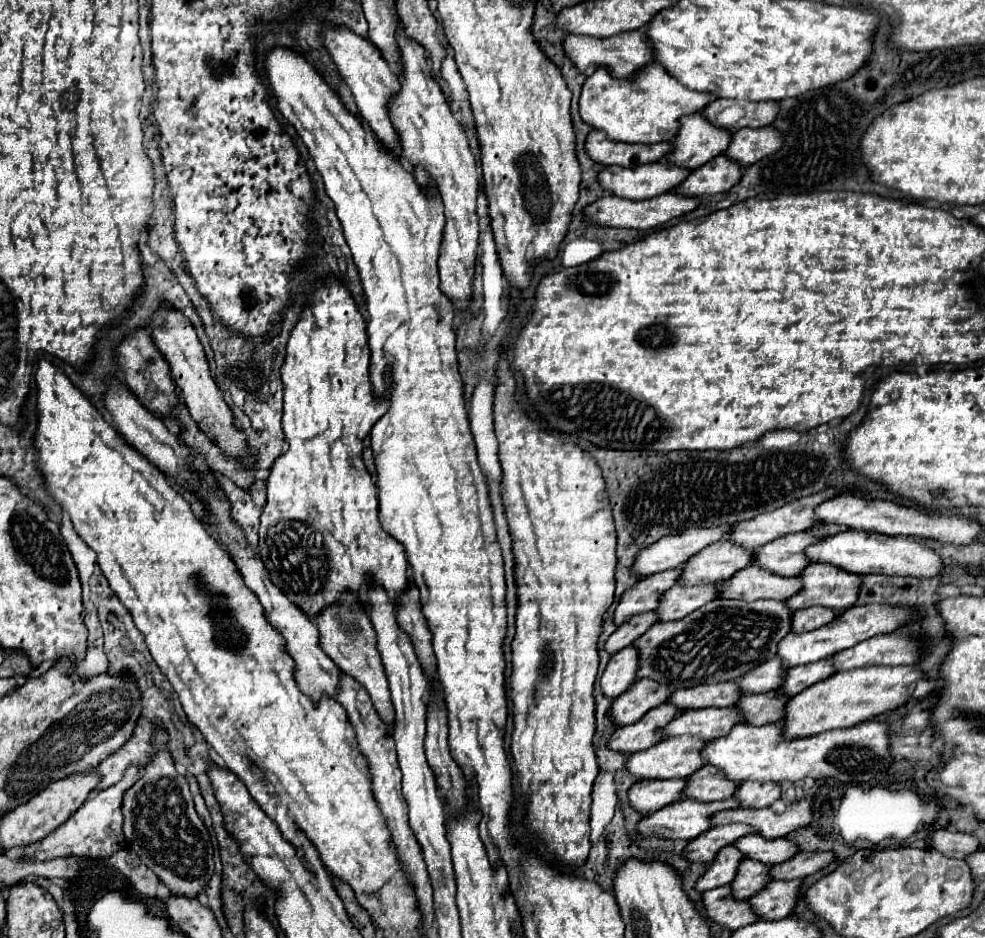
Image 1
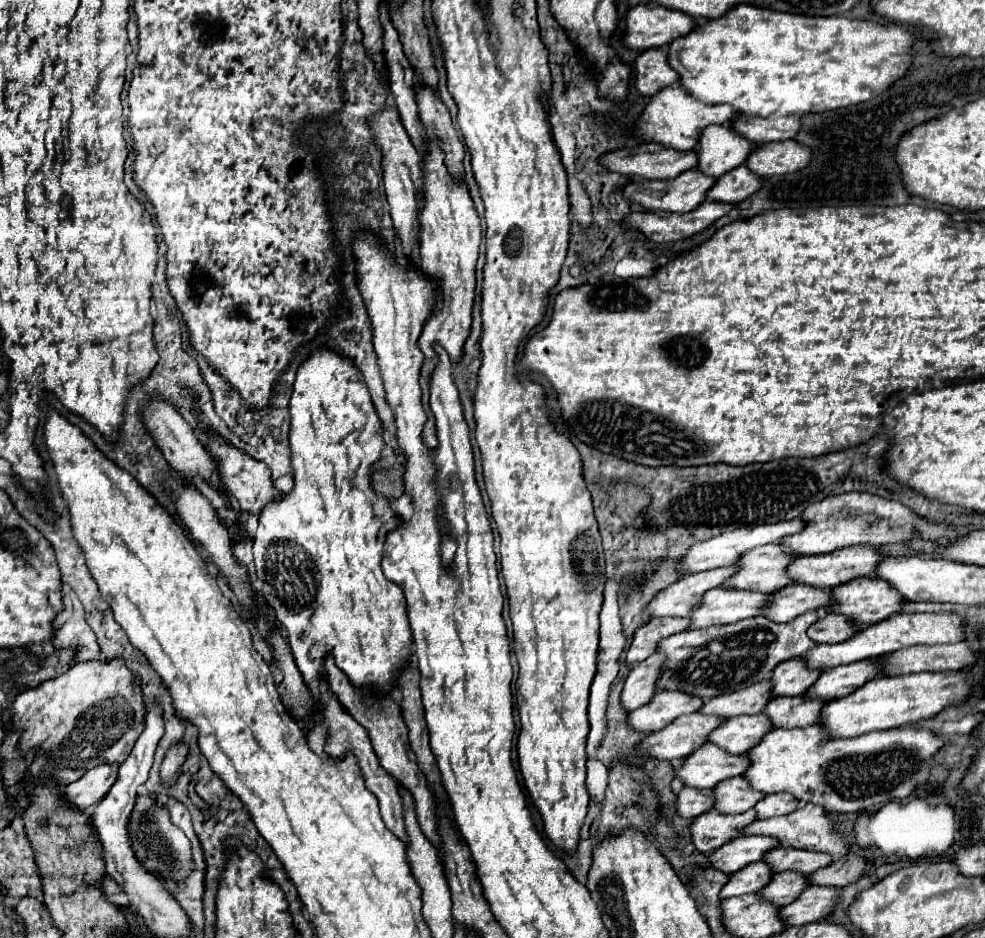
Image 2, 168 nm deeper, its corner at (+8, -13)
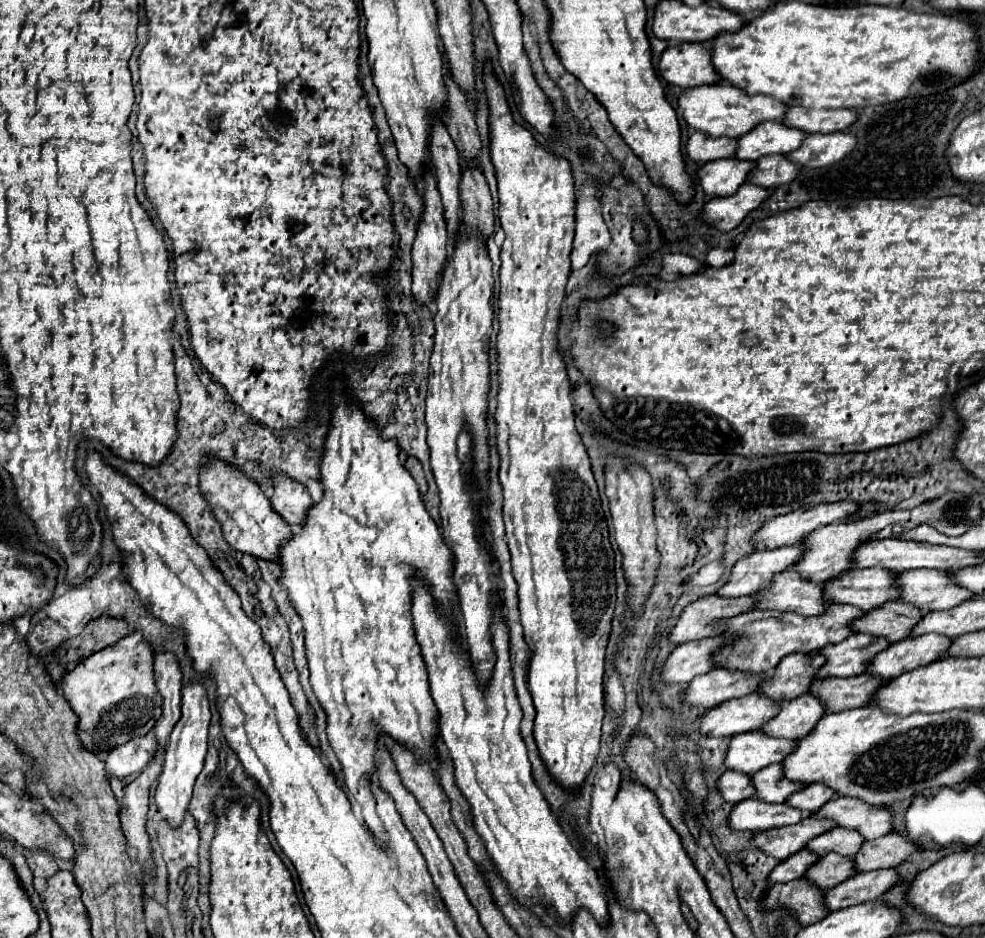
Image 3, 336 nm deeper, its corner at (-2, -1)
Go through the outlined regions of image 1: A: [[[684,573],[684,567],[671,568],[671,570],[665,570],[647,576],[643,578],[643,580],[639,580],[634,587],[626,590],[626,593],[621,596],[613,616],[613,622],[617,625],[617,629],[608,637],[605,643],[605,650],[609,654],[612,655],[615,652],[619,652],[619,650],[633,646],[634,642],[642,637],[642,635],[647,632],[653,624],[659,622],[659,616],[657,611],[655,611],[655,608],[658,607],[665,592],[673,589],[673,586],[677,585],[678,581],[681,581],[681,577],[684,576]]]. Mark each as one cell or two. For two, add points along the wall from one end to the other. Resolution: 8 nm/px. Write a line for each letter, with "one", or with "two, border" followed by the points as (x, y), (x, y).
A: two, border (654, 611), (645, 611), (632, 615), (617, 625)

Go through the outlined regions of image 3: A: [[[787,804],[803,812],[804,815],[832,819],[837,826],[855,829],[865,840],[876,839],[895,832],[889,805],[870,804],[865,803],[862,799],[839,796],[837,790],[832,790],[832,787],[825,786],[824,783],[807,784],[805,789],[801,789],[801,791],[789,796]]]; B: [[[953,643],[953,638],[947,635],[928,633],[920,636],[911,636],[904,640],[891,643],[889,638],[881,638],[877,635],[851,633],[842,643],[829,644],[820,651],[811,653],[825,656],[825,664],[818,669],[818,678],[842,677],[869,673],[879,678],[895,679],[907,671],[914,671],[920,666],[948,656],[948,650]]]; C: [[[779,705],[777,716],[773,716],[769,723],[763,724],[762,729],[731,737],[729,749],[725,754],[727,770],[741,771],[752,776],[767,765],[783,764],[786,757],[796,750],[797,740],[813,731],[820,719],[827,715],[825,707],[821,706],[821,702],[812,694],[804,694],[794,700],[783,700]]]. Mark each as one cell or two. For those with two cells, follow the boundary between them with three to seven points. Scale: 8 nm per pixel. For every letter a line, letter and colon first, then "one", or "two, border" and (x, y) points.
A: two, border (838, 795), (824, 804), (810, 814)
B: two, border (891, 644), (878, 652), (868, 662), (868, 666), (865, 669), (867, 671)
C: two, border (762, 729), (772, 737), (796, 740)

